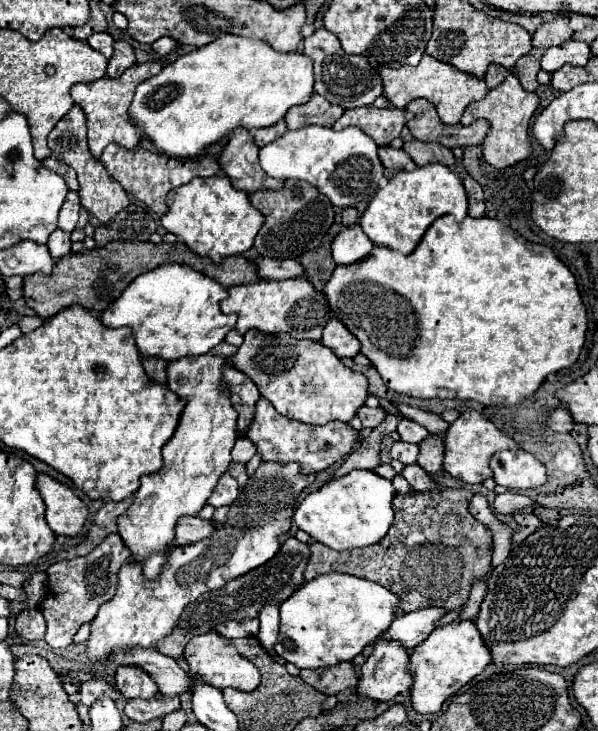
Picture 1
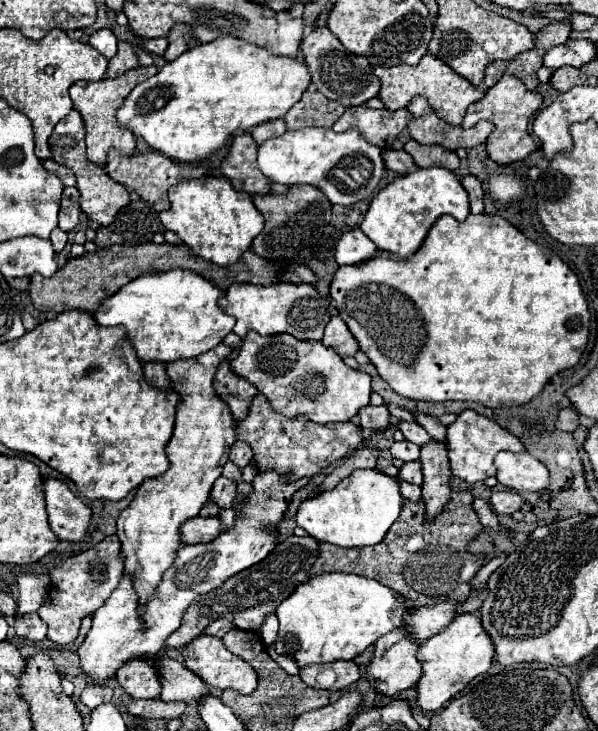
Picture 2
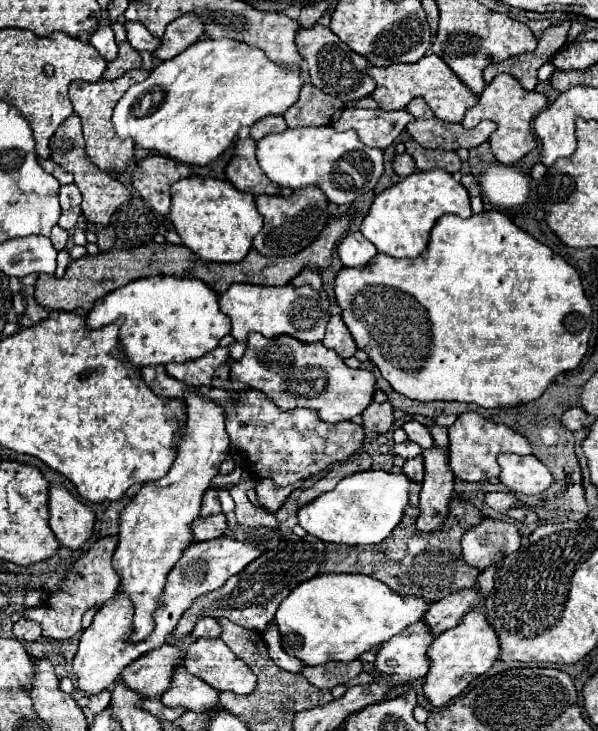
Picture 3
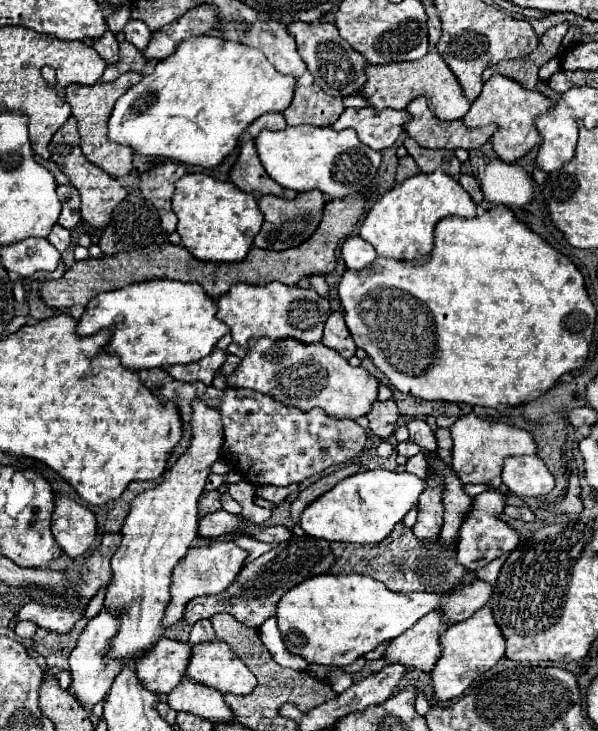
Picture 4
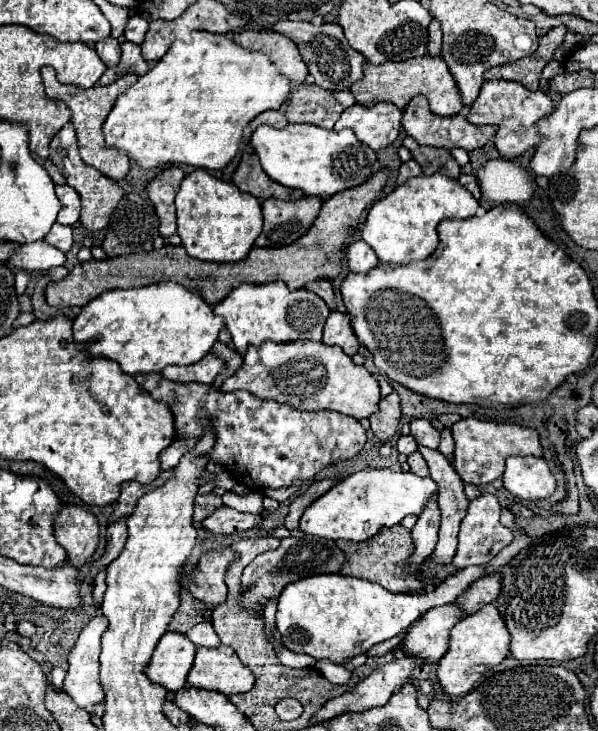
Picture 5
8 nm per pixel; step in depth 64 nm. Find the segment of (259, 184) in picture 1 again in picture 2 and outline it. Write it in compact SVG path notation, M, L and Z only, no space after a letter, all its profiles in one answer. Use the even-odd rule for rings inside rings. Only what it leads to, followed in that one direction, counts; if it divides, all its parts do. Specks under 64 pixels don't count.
M248 132L234 138L230 146L230 154L222 162L222 172L232 182L232 186L240 192L248 194L286 194L288 186L276 184L268 180L258 164L256 164L256 148L258 144L252 140Z

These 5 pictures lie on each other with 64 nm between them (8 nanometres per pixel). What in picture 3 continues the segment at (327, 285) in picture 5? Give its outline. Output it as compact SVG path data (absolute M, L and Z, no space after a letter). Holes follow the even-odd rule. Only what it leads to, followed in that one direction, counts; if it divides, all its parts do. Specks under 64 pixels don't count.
M306 270L306 272L302 272L300 276L296 276L294 280L292 280L292 284L294 286L312 286L316 292L324 292L324 284L322 284L322 278L320 278L320 274L316 272L316 270Z

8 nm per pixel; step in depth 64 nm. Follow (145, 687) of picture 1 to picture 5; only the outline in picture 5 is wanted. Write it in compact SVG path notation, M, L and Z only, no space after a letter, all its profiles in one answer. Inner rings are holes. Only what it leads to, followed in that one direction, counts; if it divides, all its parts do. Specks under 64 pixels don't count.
M166 632L148 664L148 678L152 682L164 684L170 692L180 690L186 684L194 654L196 646L186 634Z

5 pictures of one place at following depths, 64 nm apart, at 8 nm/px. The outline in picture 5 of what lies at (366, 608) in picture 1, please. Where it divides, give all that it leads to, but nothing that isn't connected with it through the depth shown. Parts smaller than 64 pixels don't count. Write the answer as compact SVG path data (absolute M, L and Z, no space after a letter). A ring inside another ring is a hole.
M486 564L462 568L428 594L392 594L380 584L362 578L342 574L316 574L300 578L284 588L278 598L276 626L288 650L308 654L316 660L328 658L336 664L342 664L346 658L364 654L372 646L402 634L430 608L454 602L472 582L484 574Z

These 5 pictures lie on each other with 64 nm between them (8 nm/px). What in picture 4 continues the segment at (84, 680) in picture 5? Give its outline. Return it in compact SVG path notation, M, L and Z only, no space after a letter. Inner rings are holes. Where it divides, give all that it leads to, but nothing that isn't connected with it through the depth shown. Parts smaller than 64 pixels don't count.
M100 612L98 616L94 616L88 626L82 630L76 648L72 650L68 664L70 664L70 676L72 676L72 684L70 684L70 692L72 696L82 704L82 706L94 706L100 700L104 700L104 696L108 694L108 688L112 684L112 680L116 678L116 672L120 672L120 664L112 662L112 664L102 664L104 652L108 652L108 636L116 634L116 620L112 620L112 616L108 616L108 612Z

